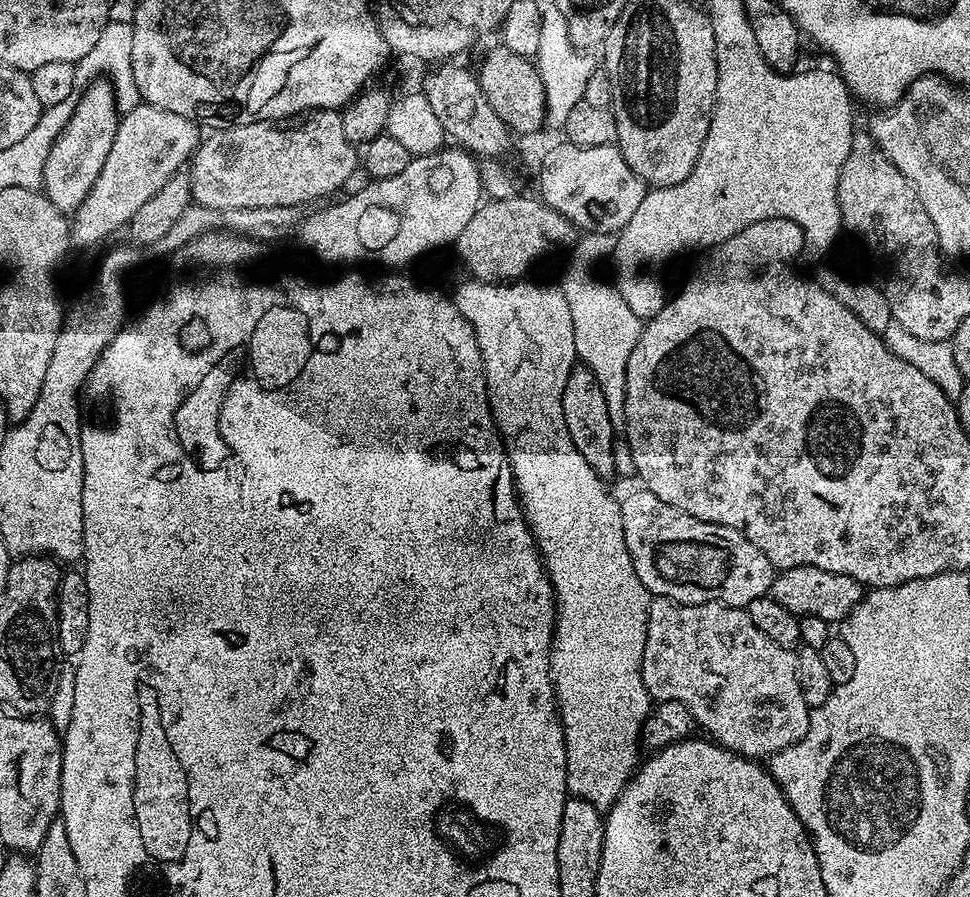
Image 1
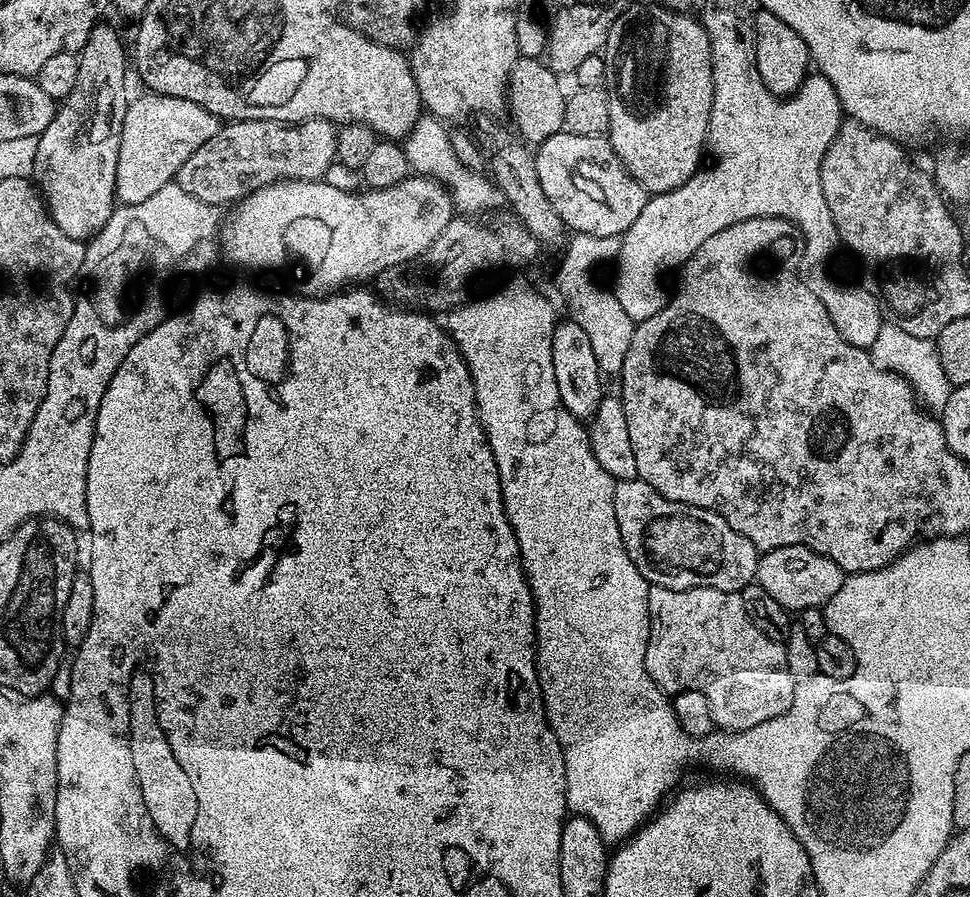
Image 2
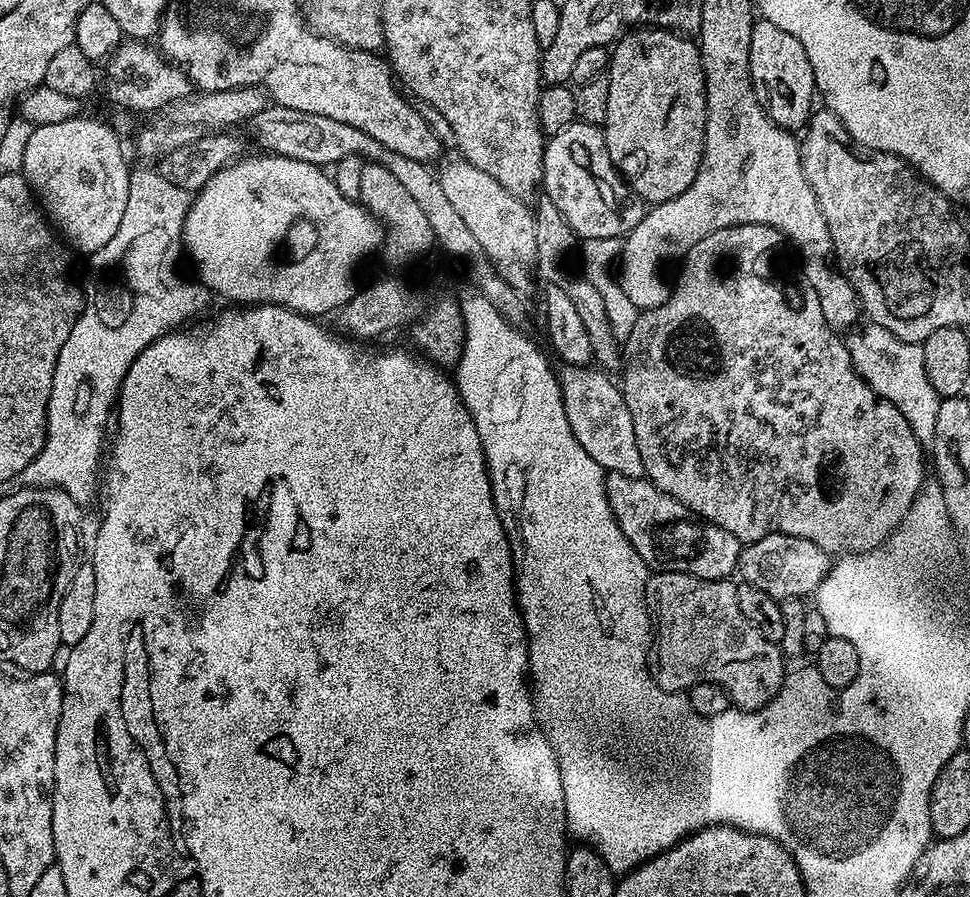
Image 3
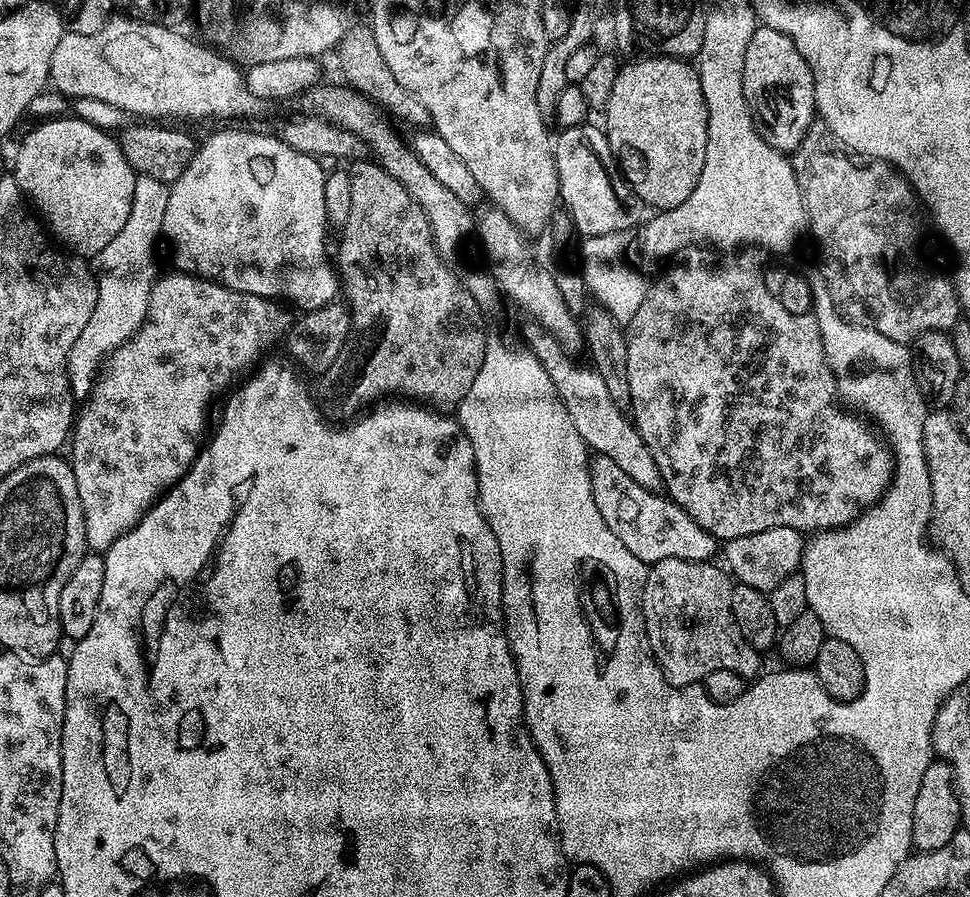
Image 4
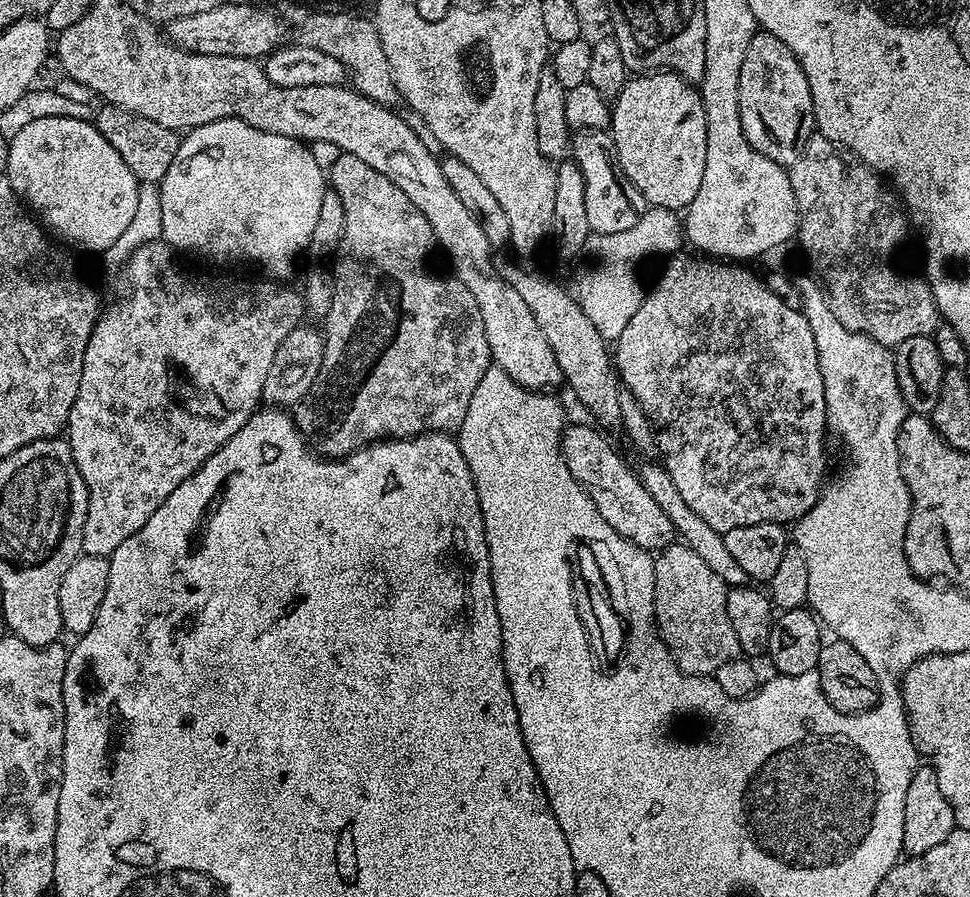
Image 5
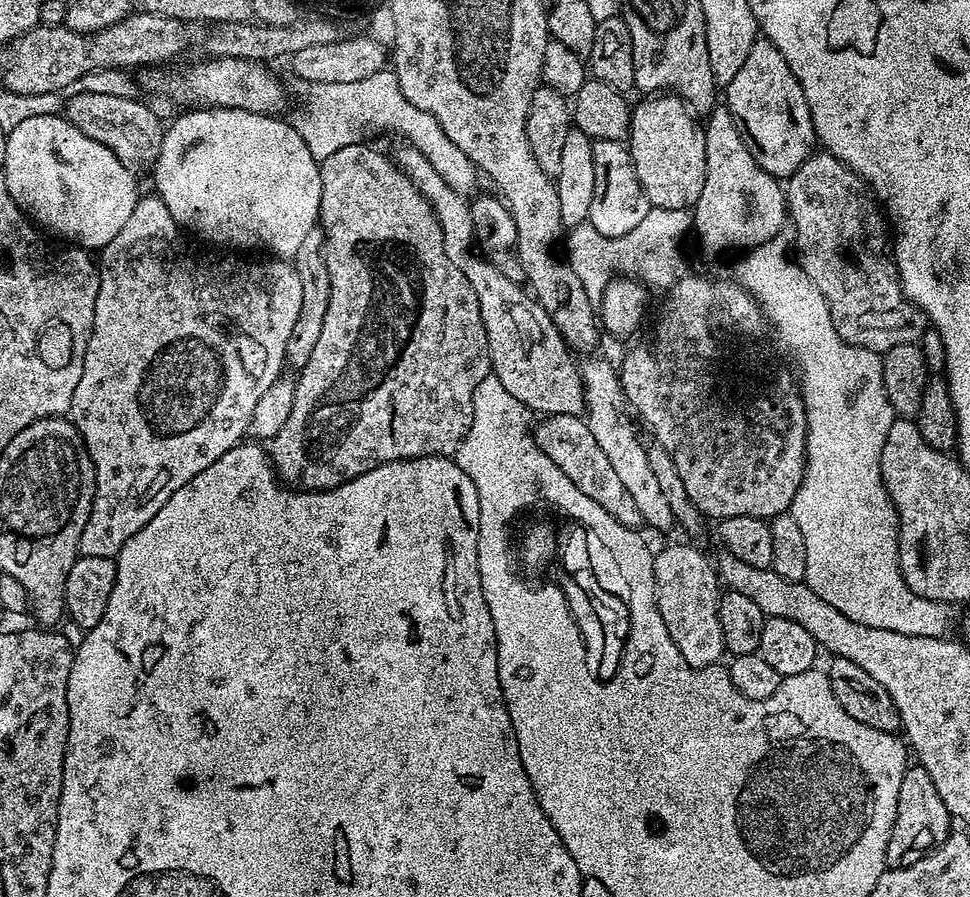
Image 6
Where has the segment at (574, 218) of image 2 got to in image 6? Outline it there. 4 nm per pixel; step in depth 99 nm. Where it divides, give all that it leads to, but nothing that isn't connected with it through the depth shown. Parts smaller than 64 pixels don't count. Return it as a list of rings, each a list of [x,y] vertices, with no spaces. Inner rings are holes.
[[[593,140],[592,149],[594,150],[594,198],[590,198],[590,214],[587,223],[598,230],[606,238],[622,238],[622,234],[634,230],[642,218],[646,218],[650,207],[646,194],[638,182],[638,174],[634,170],[634,162],[628,153],[627,143],[618,140]]]

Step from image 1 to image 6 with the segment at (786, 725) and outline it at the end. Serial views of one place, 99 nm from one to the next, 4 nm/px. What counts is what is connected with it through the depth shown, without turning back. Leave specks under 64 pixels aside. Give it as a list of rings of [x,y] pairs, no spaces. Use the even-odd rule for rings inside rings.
[[[672,544],[661,552],[657,551],[652,561],[658,614],[662,614],[662,622],[666,622],[666,630],[670,630],[674,646],[678,646],[678,654],[695,668],[720,664],[720,655],[726,652],[722,622],[718,618],[722,585],[713,561],[688,544]]]

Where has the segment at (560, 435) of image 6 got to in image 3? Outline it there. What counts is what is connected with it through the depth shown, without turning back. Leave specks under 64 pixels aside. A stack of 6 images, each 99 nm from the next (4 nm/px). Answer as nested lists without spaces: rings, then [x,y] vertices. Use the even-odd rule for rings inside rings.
[[[610,472],[604,477],[604,485],[610,510],[622,534],[626,534],[630,546],[634,546],[634,550],[643,558],[649,569],[661,572],[685,572],[707,580],[727,580],[737,571],[742,541],[734,538],[734,534],[713,524],[703,524],[699,516],[693,516],[689,508],[682,506],[682,502],[670,498],[670,494],[655,488],[647,478],[630,478],[626,474]]]

